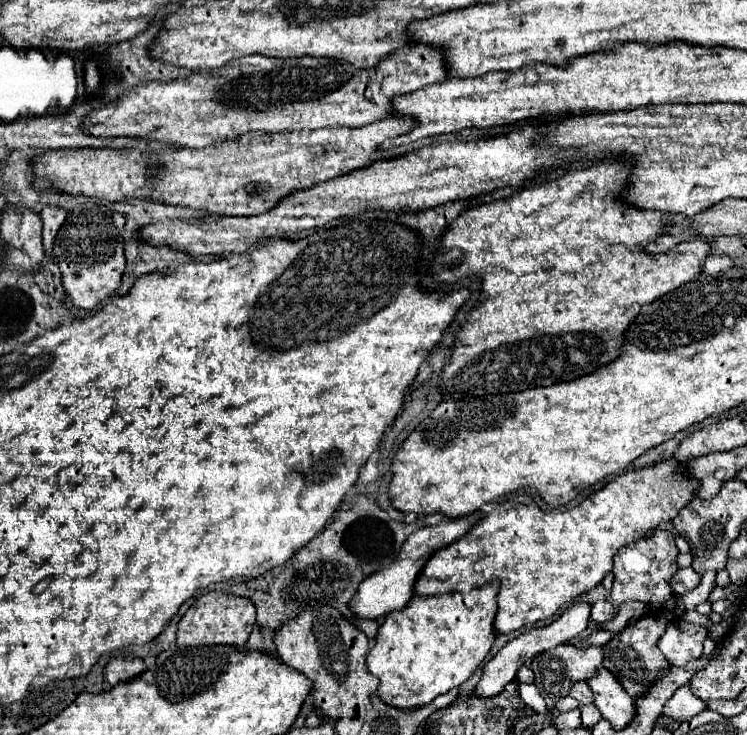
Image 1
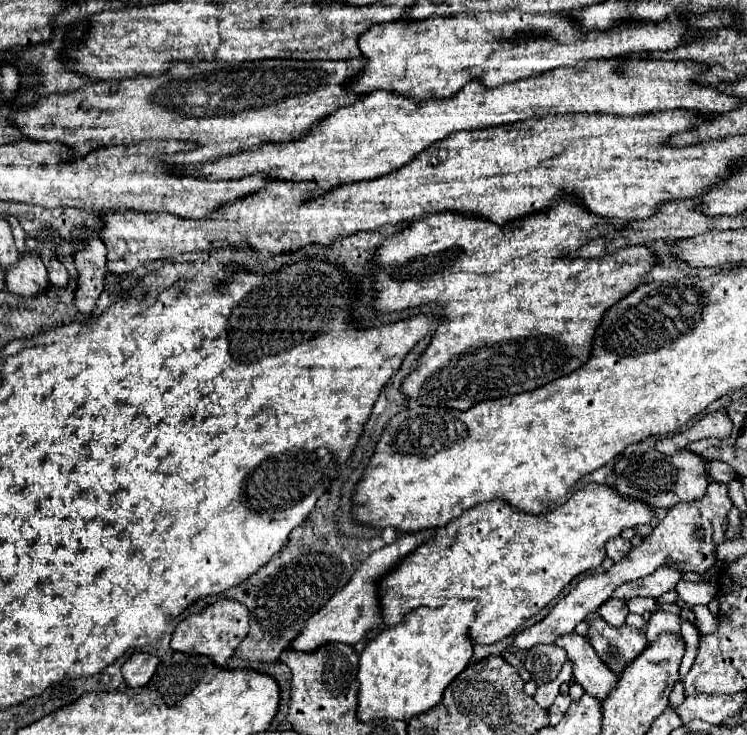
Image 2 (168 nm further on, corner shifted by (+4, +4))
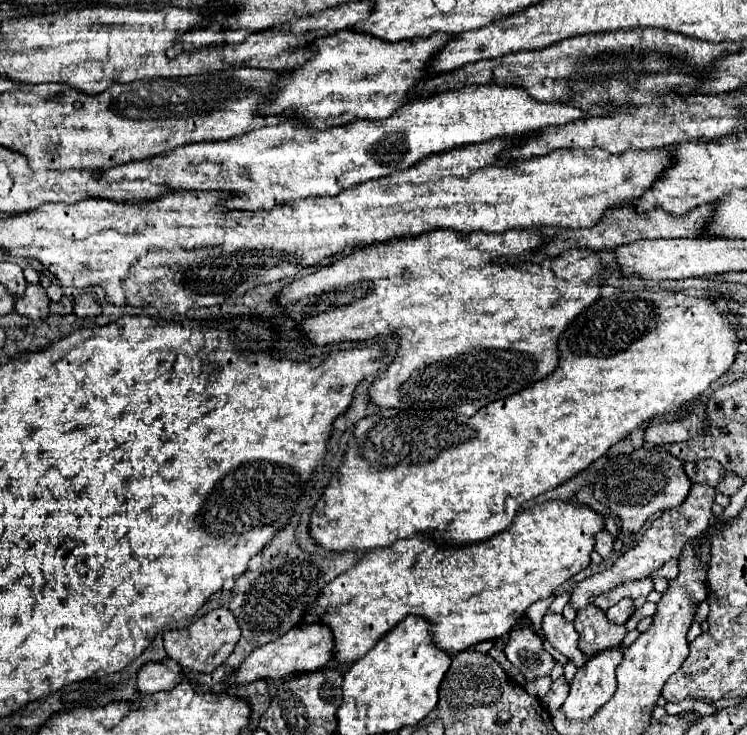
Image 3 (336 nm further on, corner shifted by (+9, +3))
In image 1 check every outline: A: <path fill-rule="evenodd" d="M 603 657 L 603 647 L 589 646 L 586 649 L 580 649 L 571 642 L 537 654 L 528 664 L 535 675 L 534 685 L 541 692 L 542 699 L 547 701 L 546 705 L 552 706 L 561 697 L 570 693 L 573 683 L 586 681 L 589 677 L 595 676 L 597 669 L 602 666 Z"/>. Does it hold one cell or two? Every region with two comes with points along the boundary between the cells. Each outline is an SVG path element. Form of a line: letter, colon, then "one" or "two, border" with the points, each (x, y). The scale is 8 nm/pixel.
A: one

